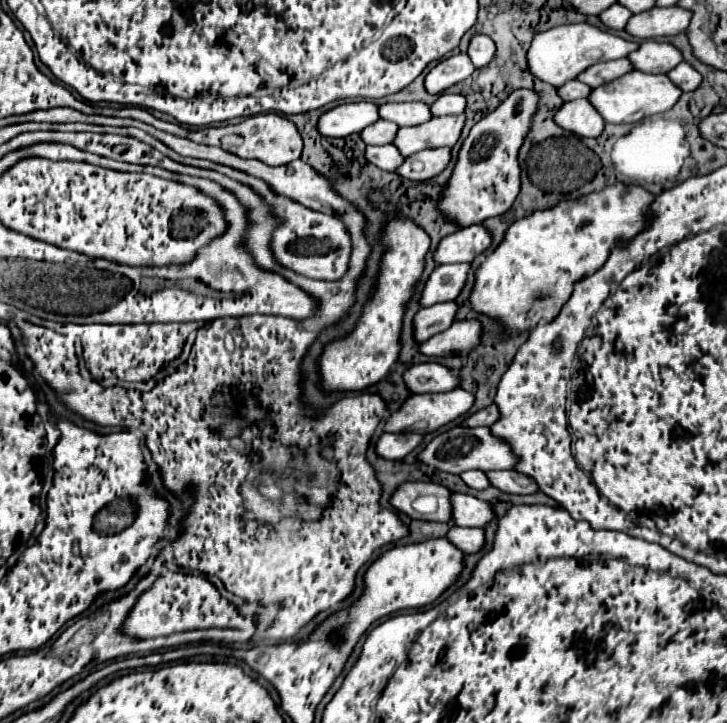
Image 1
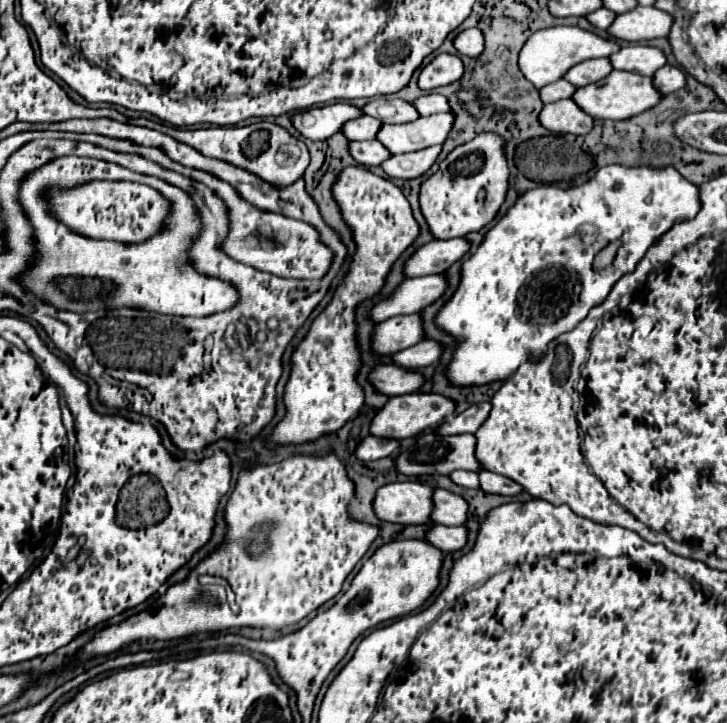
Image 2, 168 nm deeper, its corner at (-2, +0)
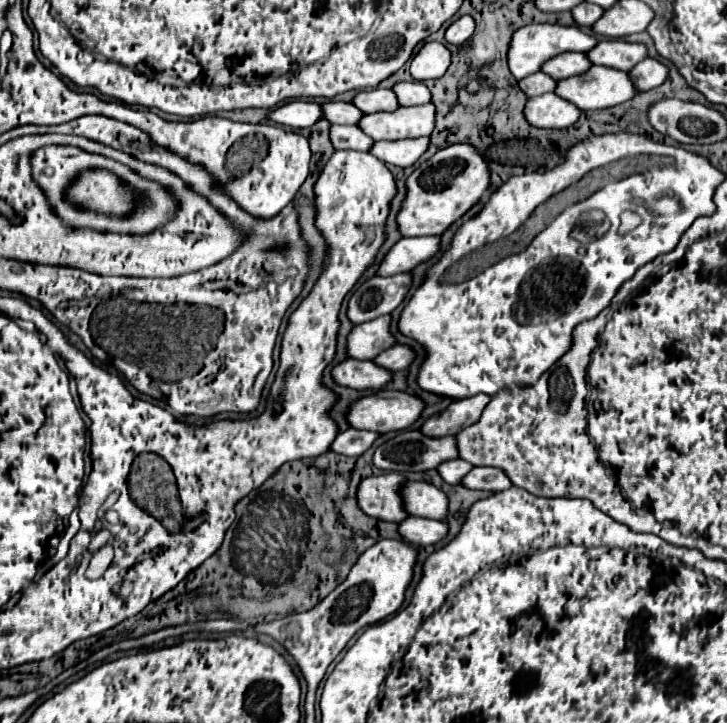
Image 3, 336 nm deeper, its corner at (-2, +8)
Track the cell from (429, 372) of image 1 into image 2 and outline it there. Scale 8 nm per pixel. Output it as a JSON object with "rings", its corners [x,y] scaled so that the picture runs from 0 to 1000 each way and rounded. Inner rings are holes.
{"rings":[[[542,503],[517,506],[509,517],[514,537],[531,548],[553,548],[575,542],[583,534],[583,517],[567,515]]]}

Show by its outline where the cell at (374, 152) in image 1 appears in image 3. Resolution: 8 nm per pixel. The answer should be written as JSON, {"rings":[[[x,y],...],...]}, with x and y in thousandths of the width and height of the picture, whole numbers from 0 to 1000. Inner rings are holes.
{"rings":[[[457,174],[454,194],[462,207],[498,207],[506,210],[512,191],[503,188],[492,174]]]}

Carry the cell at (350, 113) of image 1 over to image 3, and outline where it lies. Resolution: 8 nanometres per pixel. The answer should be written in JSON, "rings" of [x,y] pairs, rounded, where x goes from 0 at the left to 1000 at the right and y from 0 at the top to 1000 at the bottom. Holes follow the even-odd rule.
{"rings":[[[404,138],[391,147],[382,147],[369,158],[369,166],[388,174],[399,174],[399,177],[424,177],[440,163],[443,163],[440,144],[415,141],[415,138]]]}

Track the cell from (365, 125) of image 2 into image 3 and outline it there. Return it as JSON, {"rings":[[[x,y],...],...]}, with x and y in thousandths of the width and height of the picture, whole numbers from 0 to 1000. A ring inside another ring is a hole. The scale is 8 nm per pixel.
{"rings":[[[448,141],[443,144],[443,163],[454,172],[492,172],[498,155],[481,141]]]}

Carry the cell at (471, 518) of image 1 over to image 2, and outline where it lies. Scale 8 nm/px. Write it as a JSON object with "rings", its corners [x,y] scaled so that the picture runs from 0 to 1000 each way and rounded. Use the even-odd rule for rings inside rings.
{"rings":[[[611,675],[597,678],[597,711],[594,711],[597,725],[635,728],[641,722],[641,708],[644,697],[635,686],[619,683],[619,678]]]}

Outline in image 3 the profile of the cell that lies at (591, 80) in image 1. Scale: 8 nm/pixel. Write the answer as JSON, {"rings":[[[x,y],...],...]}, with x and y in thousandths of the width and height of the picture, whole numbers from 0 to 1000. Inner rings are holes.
{"rings":[[[801,72],[768,75],[768,77],[757,80],[757,86],[746,89],[746,100],[757,102],[757,108],[762,108],[762,111],[803,102],[809,94],[812,94],[812,86],[809,86],[806,75],[801,75]]]}

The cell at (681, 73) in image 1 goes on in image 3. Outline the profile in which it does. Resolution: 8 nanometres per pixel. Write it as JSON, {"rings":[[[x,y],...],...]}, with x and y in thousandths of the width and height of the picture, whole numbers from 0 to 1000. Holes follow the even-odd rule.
{"rings":[[[886,80],[864,102],[867,102],[867,111],[875,116],[875,124],[886,127],[908,119],[919,105],[919,94],[900,80]]]}

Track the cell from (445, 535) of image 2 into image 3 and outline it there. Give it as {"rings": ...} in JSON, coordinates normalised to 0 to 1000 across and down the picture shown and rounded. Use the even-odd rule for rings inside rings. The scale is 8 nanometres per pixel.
{"rings":[[[564,714],[547,725],[547,739],[567,755],[591,755],[613,744],[616,728],[605,719]]]}

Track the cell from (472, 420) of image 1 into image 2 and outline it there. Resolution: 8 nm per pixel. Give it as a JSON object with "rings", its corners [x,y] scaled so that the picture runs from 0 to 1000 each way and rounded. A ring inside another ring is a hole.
{"rings":[[[674,556],[652,559],[644,567],[638,567],[635,573],[630,573],[630,575],[608,584],[602,589],[602,600],[641,600],[641,598],[652,600],[666,586],[666,581],[671,578],[674,564],[677,564]]]}

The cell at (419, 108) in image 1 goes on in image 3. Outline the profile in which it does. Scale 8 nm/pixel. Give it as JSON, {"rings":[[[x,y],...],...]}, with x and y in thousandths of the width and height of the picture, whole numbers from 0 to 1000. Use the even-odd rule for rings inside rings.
{"rings":[[[514,122],[514,124],[501,124],[492,127],[484,138],[487,147],[492,147],[492,152],[498,152],[498,158],[512,158],[512,155],[536,155],[547,149],[547,138],[539,130],[539,124],[525,124],[525,122]]]}

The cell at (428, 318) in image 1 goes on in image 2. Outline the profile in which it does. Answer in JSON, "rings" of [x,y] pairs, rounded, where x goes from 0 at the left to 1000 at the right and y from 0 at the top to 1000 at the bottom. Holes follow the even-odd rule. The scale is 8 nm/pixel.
{"rings":[[[578,434],[542,437],[523,445],[512,465],[512,481],[523,490],[542,490],[583,470],[583,448]]]}

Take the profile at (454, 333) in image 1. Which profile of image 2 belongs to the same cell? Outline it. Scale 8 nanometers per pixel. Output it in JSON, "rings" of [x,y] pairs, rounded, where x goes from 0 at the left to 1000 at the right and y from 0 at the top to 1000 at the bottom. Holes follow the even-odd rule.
{"rings":[[[580,470],[553,487],[542,490],[542,501],[558,512],[583,509],[591,503],[600,503],[608,492],[608,476],[600,470]]]}

